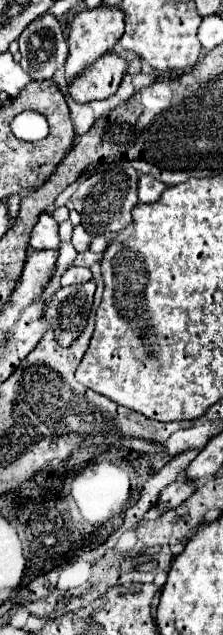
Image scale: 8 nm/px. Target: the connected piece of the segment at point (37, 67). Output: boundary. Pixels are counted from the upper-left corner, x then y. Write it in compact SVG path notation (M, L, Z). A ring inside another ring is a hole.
M55 16L33 20L19 36L21 68L31 80L49 80L67 60L67 40Z

